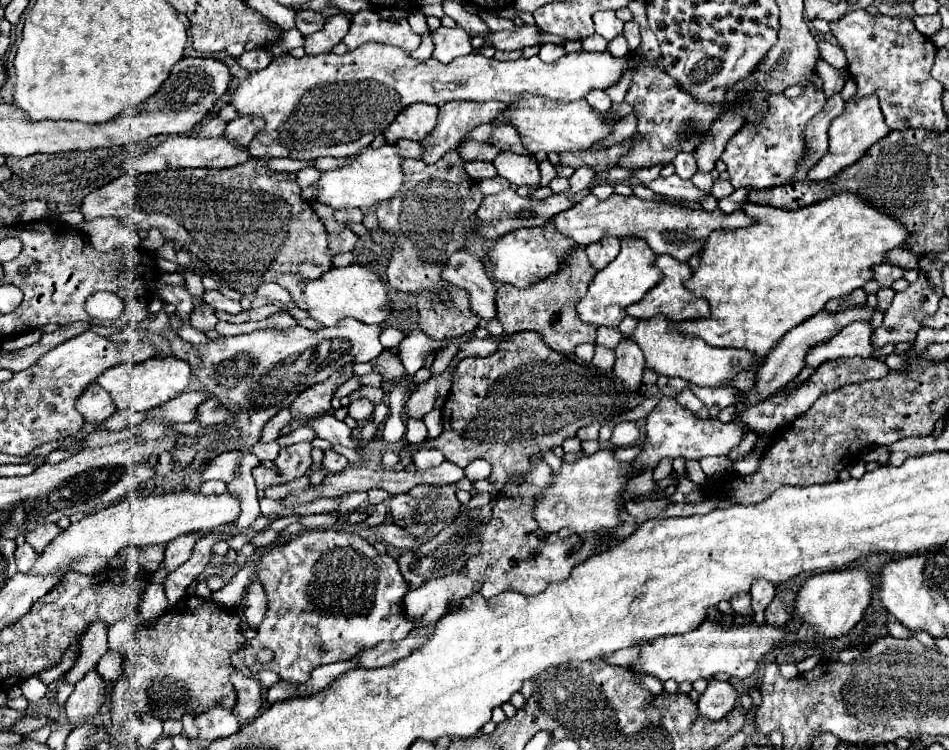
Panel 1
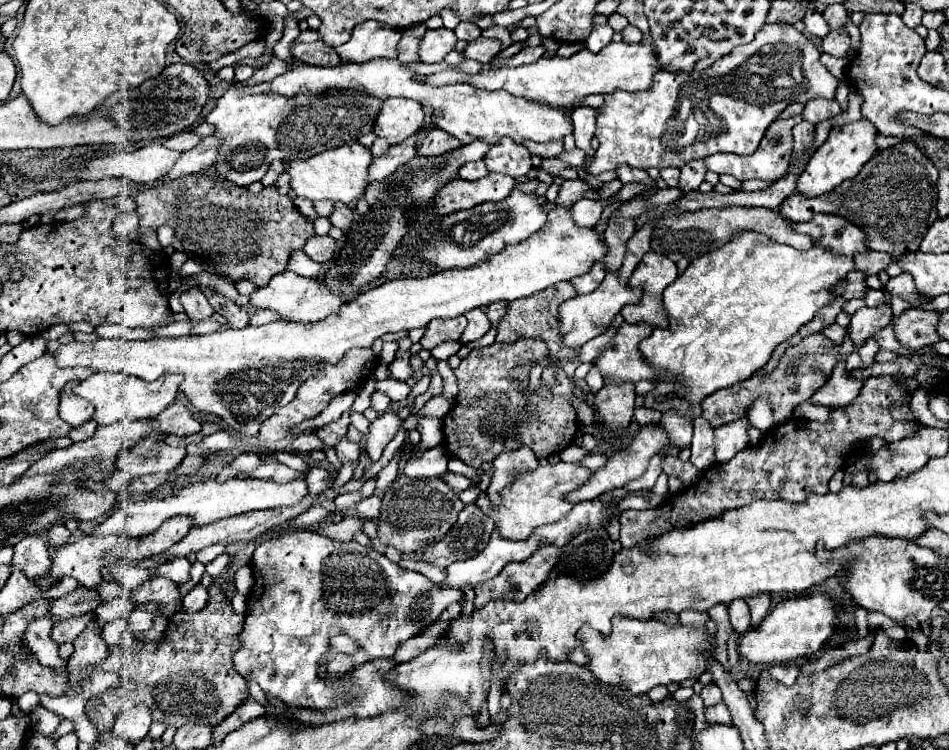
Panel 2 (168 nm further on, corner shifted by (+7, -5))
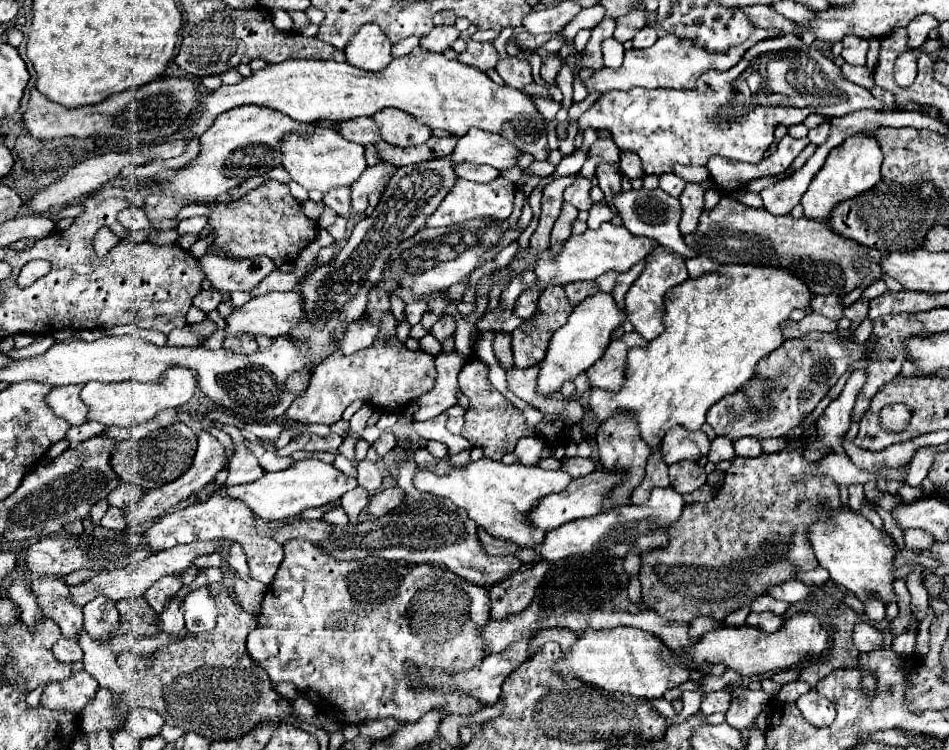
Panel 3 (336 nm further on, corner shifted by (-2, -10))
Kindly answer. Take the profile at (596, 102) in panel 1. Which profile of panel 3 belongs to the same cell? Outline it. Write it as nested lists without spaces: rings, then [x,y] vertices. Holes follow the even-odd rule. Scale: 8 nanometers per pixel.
[[[600,163],[596,167],[596,177],[598,177],[598,187],[606,195],[606,203],[612,205],[612,197],[616,193],[620,193],[620,183],[622,183],[618,165],[616,163]]]

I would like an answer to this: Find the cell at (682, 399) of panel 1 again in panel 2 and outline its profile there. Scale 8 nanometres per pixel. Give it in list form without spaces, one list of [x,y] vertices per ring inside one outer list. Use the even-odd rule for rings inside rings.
[[[665,412],[661,418],[661,428],[667,432],[671,444],[679,450],[691,446],[691,436],[693,436],[693,418],[679,416],[677,412]]]

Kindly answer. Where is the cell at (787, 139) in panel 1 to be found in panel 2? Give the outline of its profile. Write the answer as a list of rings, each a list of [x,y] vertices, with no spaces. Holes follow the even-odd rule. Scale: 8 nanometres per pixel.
[[[793,116],[793,118],[787,118],[787,120],[777,120],[769,126],[769,130],[765,132],[765,138],[761,140],[761,146],[757,148],[755,154],[751,154],[749,158],[745,156],[737,156],[737,154],[713,154],[709,158],[705,158],[705,166],[707,170],[715,172],[715,174],[731,174],[735,178],[739,178],[741,182],[743,180],[751,180],[751,178],[759,178],[759,180],[775,180],[779,176],[785,174],[787,166],[789,166],[789,158],[791,158],[791,152],[793,152],[793,126],[803,120],[801,116]]]

